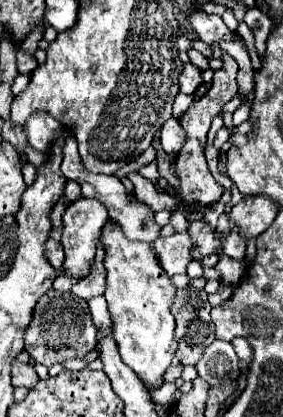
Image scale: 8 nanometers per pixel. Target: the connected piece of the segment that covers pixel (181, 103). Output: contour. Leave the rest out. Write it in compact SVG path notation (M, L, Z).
M178 94L176 96L176 100L174 100L174 118L180 118L186 110L188 110L188 106L194 102L194 96L188 96L188 94Z

